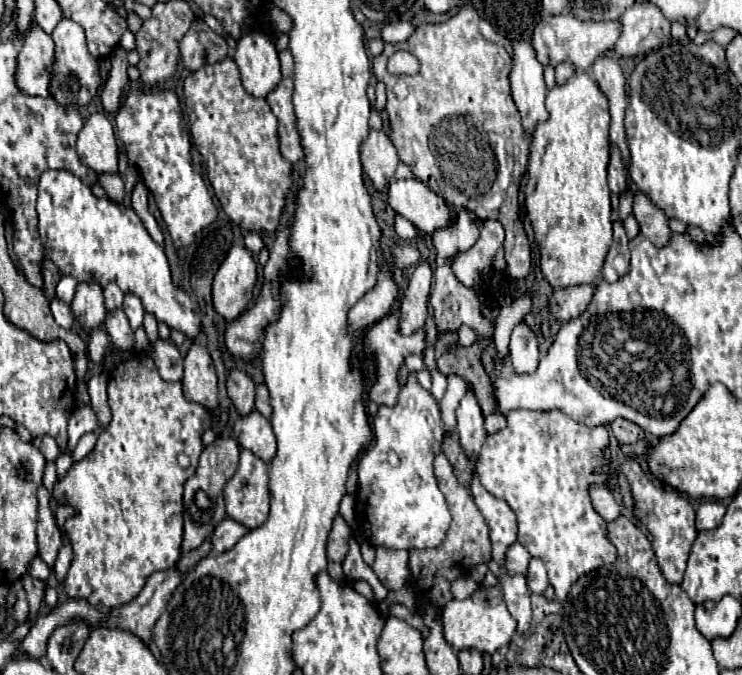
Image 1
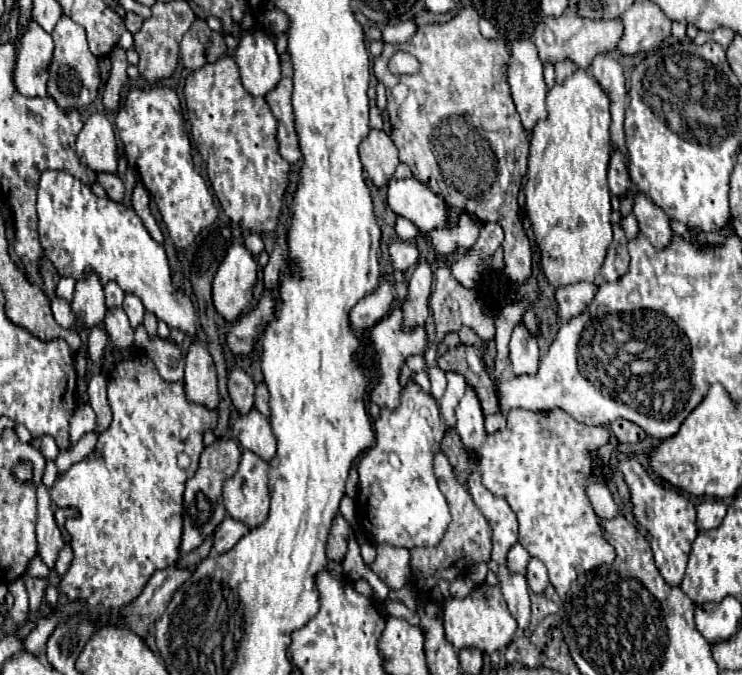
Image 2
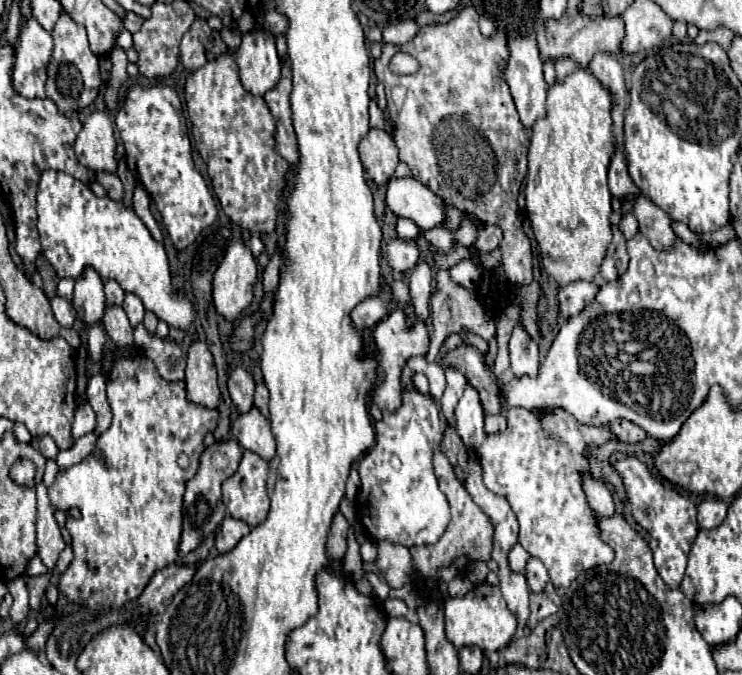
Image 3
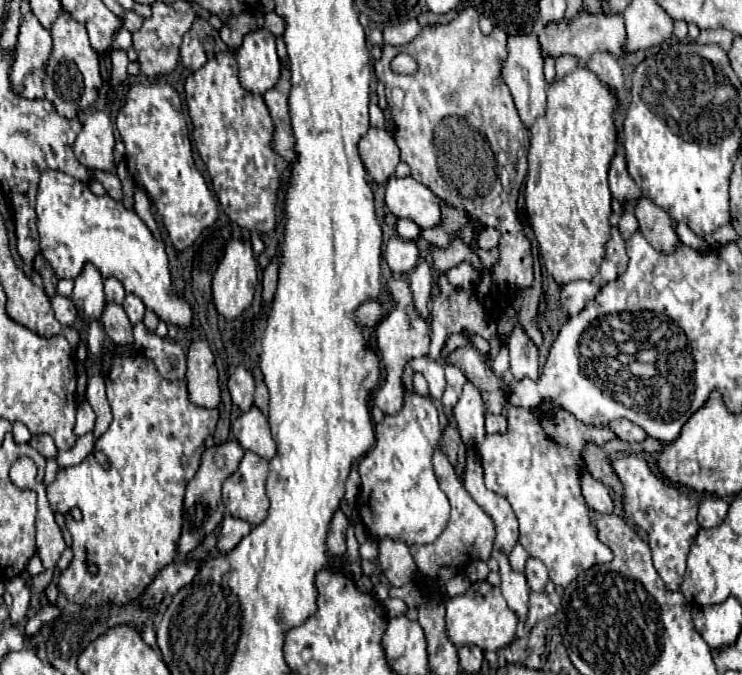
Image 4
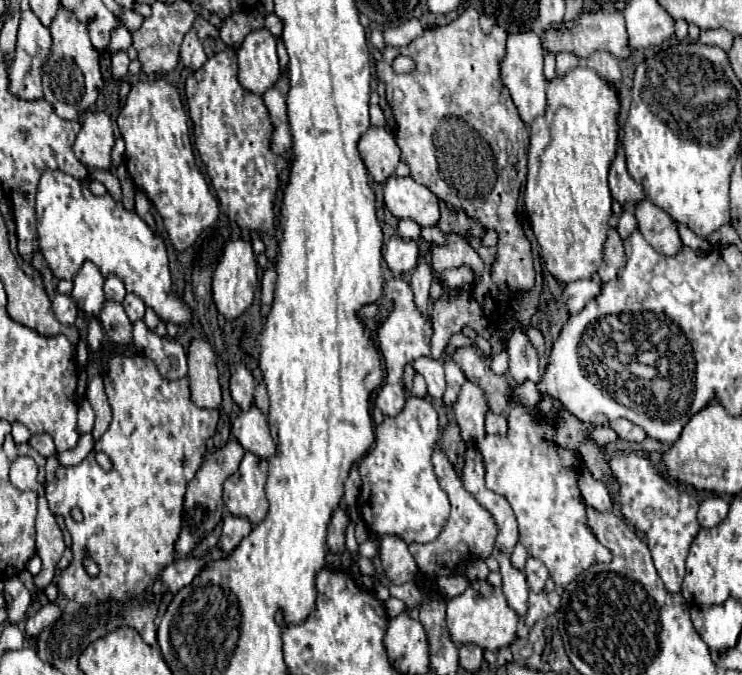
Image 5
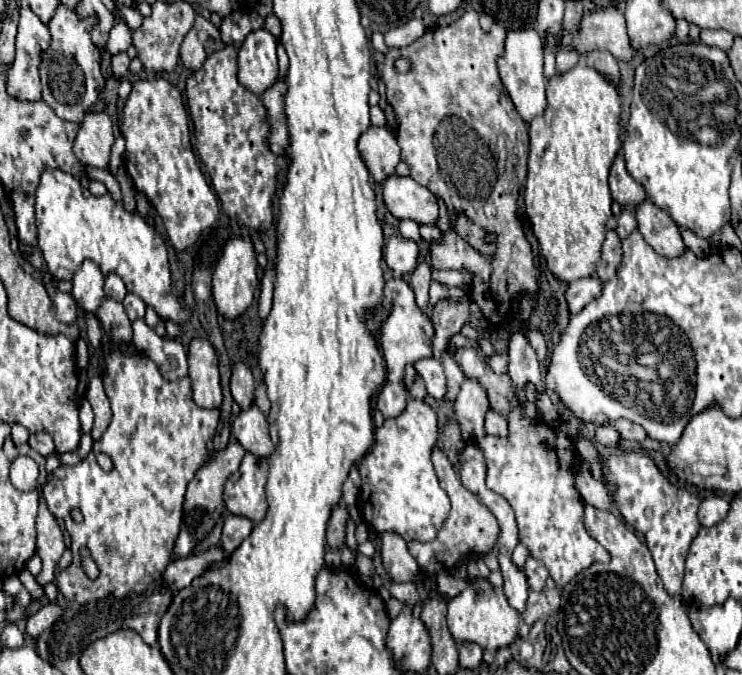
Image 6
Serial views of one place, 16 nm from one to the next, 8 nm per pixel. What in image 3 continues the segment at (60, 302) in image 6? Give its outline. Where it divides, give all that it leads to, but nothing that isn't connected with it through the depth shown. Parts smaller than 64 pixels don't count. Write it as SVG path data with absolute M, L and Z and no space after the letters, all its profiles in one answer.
M60 296L52 298L52 312L54 312L56 322L60 326L64 326L64 328L70 328L74 324L74 320L76 320L76 312L72 308L72 302L68 302L68 300L60 298Z

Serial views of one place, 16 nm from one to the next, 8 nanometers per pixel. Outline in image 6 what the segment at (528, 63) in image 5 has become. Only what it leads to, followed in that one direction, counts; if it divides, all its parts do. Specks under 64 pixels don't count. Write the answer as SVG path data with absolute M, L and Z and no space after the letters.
M532 28L530 30L514 30L514 32L508 32L504 56L498 60L500 78L502 78L504 86L508 88L518 114L522 116L522 120L526 124L530 124L532 118L542 116L546 110L546 96L544 96L546 78L542 74L542 64L544 64L542 52L544 52L544 46L542 46L538 32L534 32Z

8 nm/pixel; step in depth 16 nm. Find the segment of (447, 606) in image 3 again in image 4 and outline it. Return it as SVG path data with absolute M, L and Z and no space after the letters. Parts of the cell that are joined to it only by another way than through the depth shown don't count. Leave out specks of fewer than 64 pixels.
M474 582L472 588L464 596L446 600L446 632L450 642L460 648L464 644L474 644L482 650L496 652L508 646L514 640L518 618L508 608L498 586L490 586L488 582Z

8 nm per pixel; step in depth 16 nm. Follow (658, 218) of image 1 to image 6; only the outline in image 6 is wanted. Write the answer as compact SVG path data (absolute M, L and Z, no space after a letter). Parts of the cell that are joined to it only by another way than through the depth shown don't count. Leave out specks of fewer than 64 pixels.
M644 200L636 206L636 220L638 230L642 232L644 240L662 256L674 258L684 252L684 242L678 232L676 222L660 208L656 208L650 200Z

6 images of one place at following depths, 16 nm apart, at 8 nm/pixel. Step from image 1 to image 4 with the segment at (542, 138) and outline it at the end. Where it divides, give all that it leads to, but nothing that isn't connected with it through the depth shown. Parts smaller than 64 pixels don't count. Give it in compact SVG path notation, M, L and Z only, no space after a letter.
M578 66L564 80L556 80L548 86L546 116L538 118L530 128L528 148L528 176L526 176L526 212L540 246L540 256L546 272L556 284L564 286L574 280L594 280L604 258L604 248L610 236L610 190L608 190L608 166L616 152L614 132L614 94L584 66Z

